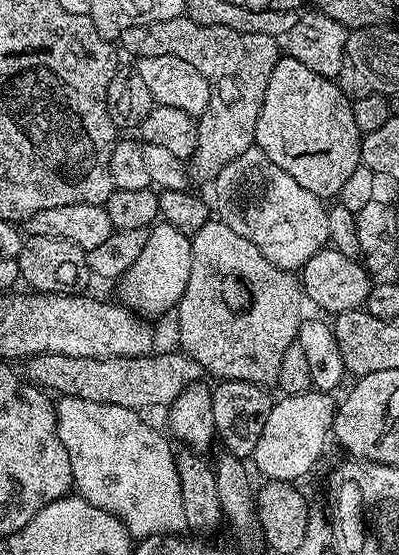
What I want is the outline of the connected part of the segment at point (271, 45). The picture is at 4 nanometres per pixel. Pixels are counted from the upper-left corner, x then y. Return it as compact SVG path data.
M188 17L162 20L145 26L126 28L118 39L128 54L135 56L178 56L178 60L186 60L186 64L194 64L202 76L210 84L210 104L204 114L198 118L198 144L190 159L190 166L202 177L215 179L230 160L242 156L242 152L253 149L258 128L258 112L262 112L262 100L266 96L266 84L270 84L270 72L274 72L274 64L282 56L282 46L277 39L261 34L234 32L234 28L210 28L206 24L194 24Z

